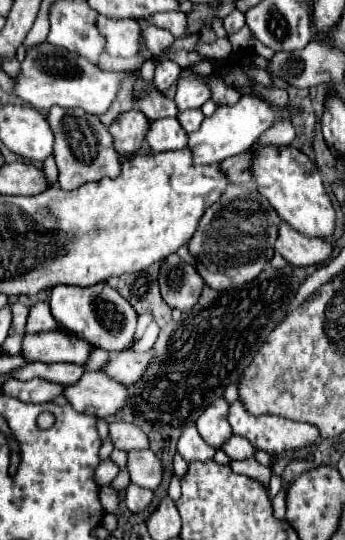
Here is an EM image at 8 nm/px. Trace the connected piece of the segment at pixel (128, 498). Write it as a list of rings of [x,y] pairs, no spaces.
[[[129,484],[125,488],[125,496],[123,496],[123,504],[131,510],[131,512],[139,512],[145,510],[153,500],[153,492],[147,488],[141,488],[137,484]]]

